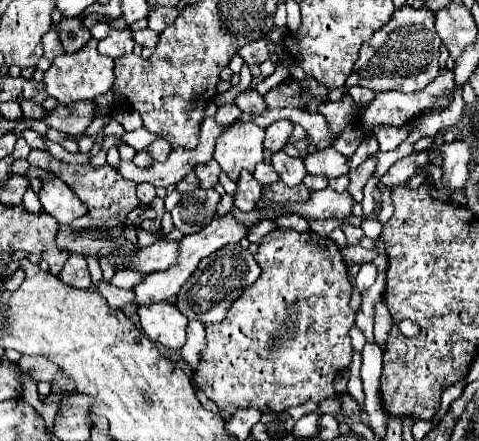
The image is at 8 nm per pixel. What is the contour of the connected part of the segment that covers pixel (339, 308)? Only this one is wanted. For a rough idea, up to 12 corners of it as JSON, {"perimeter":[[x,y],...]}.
{"perimeter":[[272,230],[196,386],[224,412],[332,398],[356,312],[340,248]]}

